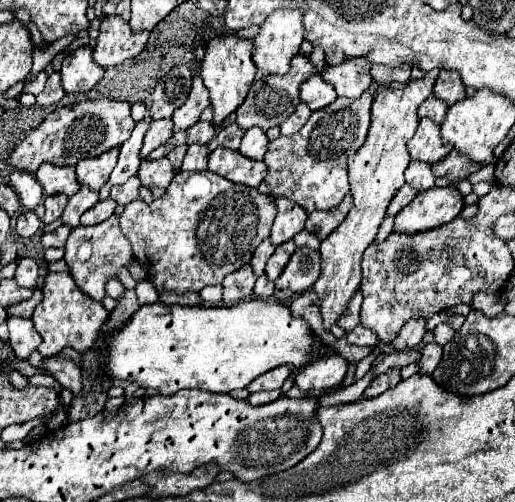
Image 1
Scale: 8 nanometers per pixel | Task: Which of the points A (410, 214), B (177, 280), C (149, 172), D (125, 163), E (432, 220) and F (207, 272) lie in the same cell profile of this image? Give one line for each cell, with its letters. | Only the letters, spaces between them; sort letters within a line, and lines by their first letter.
A E
B F
C
D

